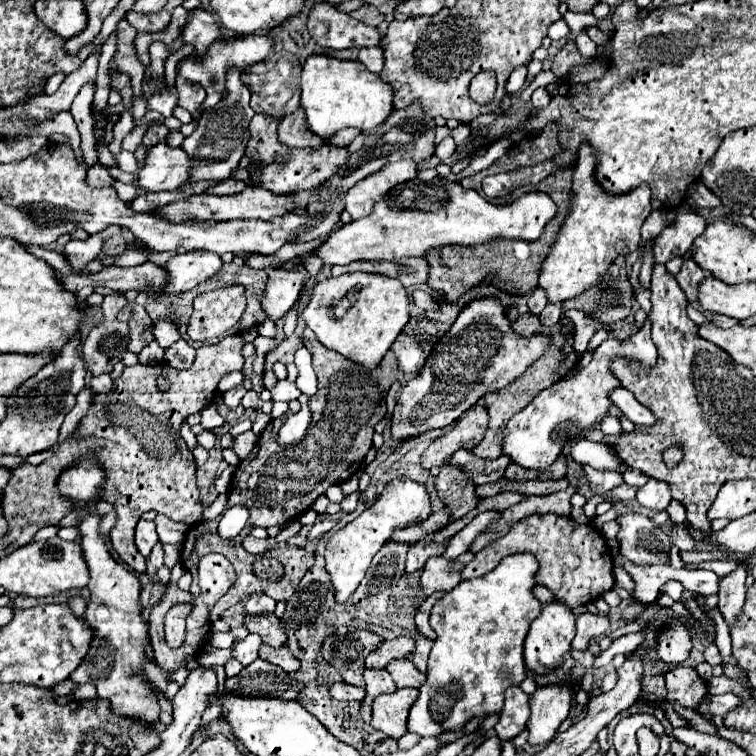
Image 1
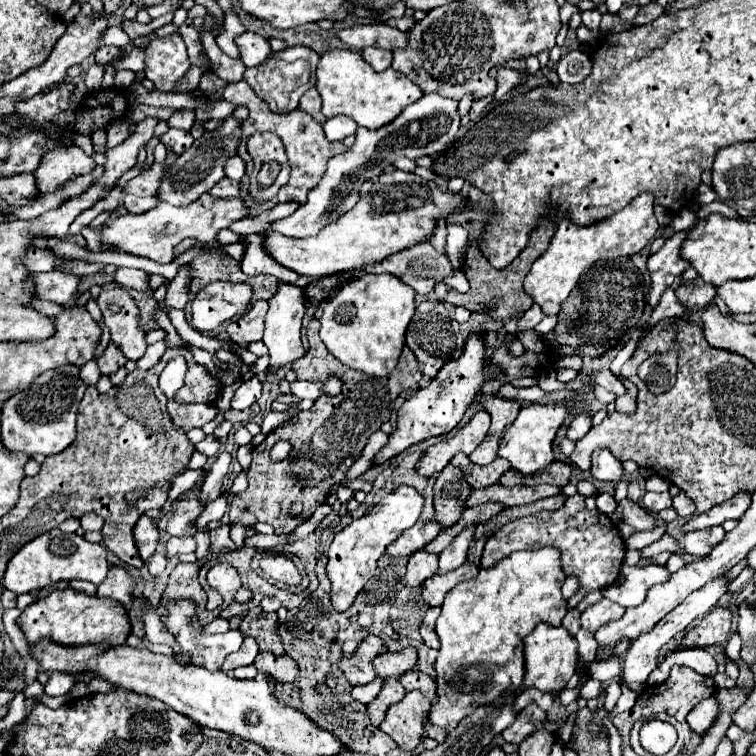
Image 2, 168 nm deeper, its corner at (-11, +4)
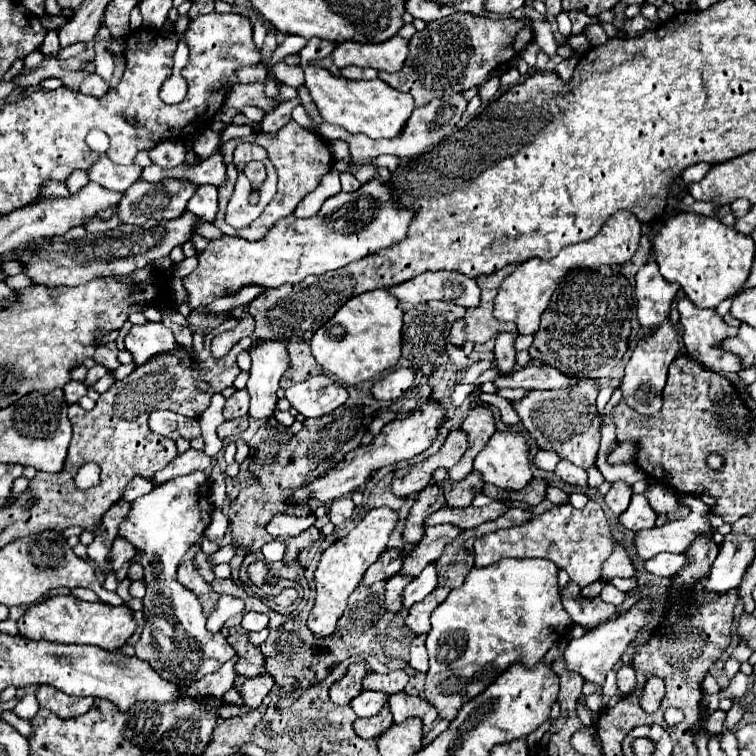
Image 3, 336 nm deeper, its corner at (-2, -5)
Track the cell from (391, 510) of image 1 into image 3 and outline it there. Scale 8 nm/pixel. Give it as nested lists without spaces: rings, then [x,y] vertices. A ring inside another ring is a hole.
[[[387,506],[381,508],[373,508],[367,512],[367,516],[343,538],[335,540],[321,556],[321,562],[315,570],[315,590],[317,590],[317,598],[315,598],[315,606],[309,614],[307,626],[309,630],[317,636],[327,636],[333,634],[337,620],[343,616],[345,608],[347,608],[347,598],[351,596],[351,592],[359,586],[365,570],[383,554],[383,550],[387,548],[389,536],[395,530],[399,522],[399,514]]]

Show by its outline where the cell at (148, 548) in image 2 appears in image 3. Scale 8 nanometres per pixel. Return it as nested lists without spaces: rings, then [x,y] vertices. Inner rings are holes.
[[[117,538],[111,548],[111,564],[115,570],[119,570],[125,562],[129,562],[135,556],[135,548],[131,548],[131,542],[125,538]]]

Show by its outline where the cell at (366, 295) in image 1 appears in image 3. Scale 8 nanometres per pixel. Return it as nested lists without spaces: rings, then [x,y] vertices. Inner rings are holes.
[[[371,290],[351,298],[311,338],[317,364],[343,384],[361,384],[387,370],[401,358],[403,310],[387,290]]]

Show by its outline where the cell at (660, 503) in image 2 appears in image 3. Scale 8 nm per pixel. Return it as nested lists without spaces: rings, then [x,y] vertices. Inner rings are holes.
[[[633,494],[629,508],[619,516],[619,522],[633,532],[653,528],[655,520],[657,520],[657,514],[643,494]]]

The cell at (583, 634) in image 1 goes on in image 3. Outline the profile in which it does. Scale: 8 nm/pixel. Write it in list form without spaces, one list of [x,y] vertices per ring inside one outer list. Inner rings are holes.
[[[573,582],[565,588],[561,600],[571,620],[583,628],[595,628],[597,624],[609,620],[615,614],[613,604],[607,604],[601,598],[583,598]]]

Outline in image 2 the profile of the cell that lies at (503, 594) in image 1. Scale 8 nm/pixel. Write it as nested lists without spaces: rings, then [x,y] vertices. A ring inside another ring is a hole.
[[[542,547],[534,551],[514,551],[494,567],[482,567],[474,579],[464,581],[446,593],[442,613],[436,619],[436,635],[440,639],[440,651],[436,659],[438,703],[430,709],[430,723],[452,731],[458,721],[472,713],[472,709],[476,709],[478,705],[498,699],[498,695],[502,695],[502,691],[510,685],[520,687],[520,681],[524,679],[522,639],[530,635],[538,623],[558,627],[568,613],[568,601],[560,591],[564,577],[566,575],[562,571],[560,551],[556,547]]]

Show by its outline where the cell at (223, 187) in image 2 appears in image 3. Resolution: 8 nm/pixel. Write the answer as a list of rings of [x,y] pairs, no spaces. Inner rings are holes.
[[[211,184],[199,186],[197,192],[191,196],[191,200],[187,202],[187,210],[207,222],[213,222],[217,214],[217,186]]]

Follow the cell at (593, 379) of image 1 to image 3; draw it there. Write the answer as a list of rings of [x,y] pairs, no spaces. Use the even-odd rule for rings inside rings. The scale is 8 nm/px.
[[[503,430],[503,432],[493,434],[489,444],[475,458],[473,466],[475,466],[475,470],[481,472],[483,482],[495,484],[497,488],[503,488],[503,490],[521,490],[533,478],[529,452],[531,452],[531,448],[527,444],[525,434],[521,434],[517,430]]]

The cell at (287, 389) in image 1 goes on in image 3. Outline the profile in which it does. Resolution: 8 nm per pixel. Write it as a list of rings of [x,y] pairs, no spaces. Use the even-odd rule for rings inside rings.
[[[319,374],[287,388],[285,398],[305,418],[319,418],[341,406],[347,400],[347,390],[331,376]]]

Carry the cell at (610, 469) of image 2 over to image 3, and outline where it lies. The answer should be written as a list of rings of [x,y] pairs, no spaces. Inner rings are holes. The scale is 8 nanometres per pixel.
[[[583,378],[579,386],[573,388],[563,388],[563,390],[535,390],[523,400],[513,402],[513,408],[521,416],[521,422],[529,436],[535,438],[539,448],[549,450],[553,448],[561,460],[571,462],[571,448],[575,456],[575,466],[581,466],[585,470],[593,468],[597,462],[597,450],[599,450],[599,426],[601,418],[595,408],[595,398],[597,398],[597,386],[593,380]]]

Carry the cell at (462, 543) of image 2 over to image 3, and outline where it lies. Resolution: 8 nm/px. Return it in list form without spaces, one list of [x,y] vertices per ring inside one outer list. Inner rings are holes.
[[[429,564],[403,592],[403,606],[405,608],[411,608],[415,602],[423,600],[429,592],[433,592],[437,588],[437,580],[439,580],[439,574],[437,574],[437,566],[435,564]]]

